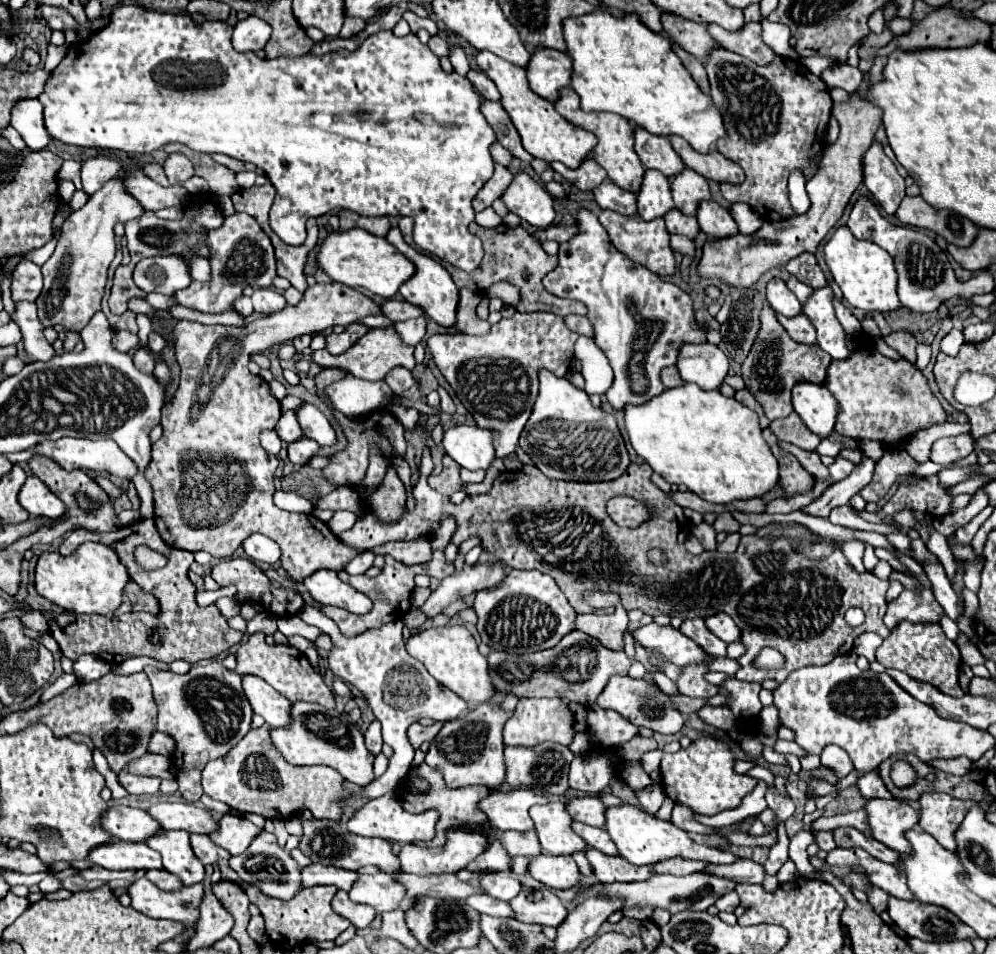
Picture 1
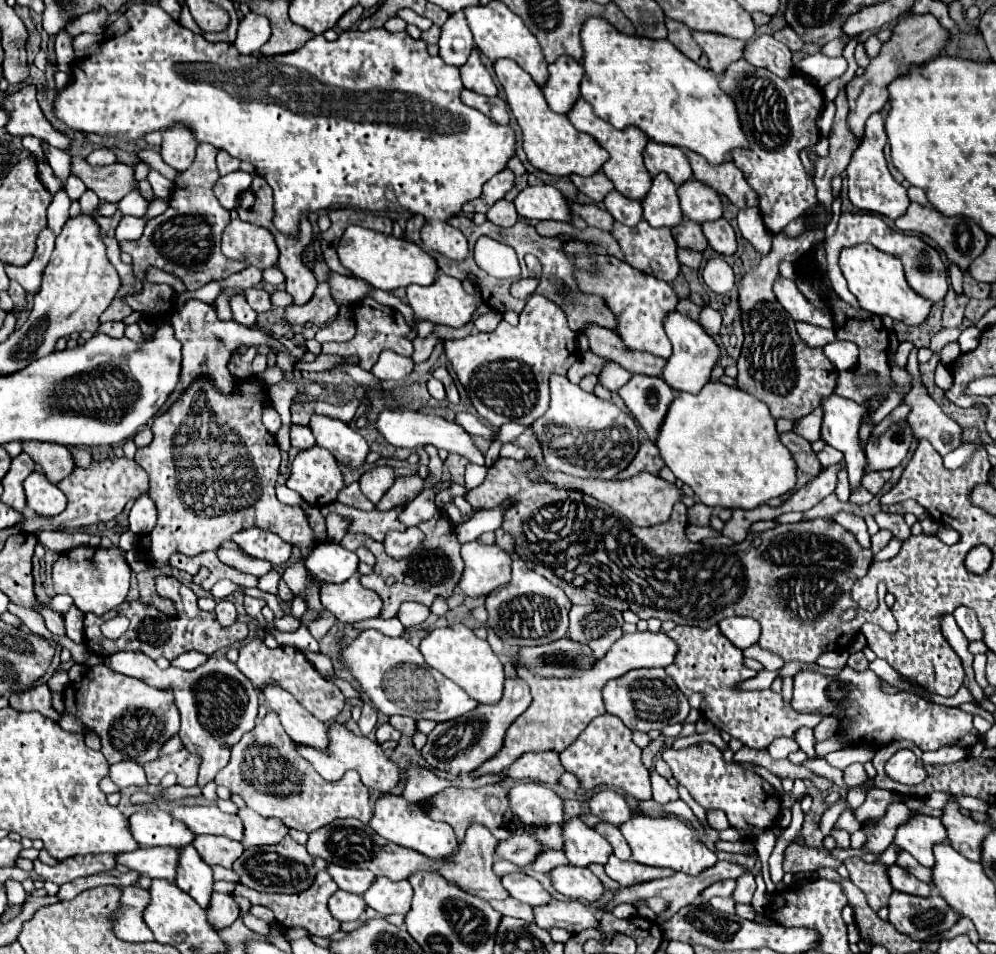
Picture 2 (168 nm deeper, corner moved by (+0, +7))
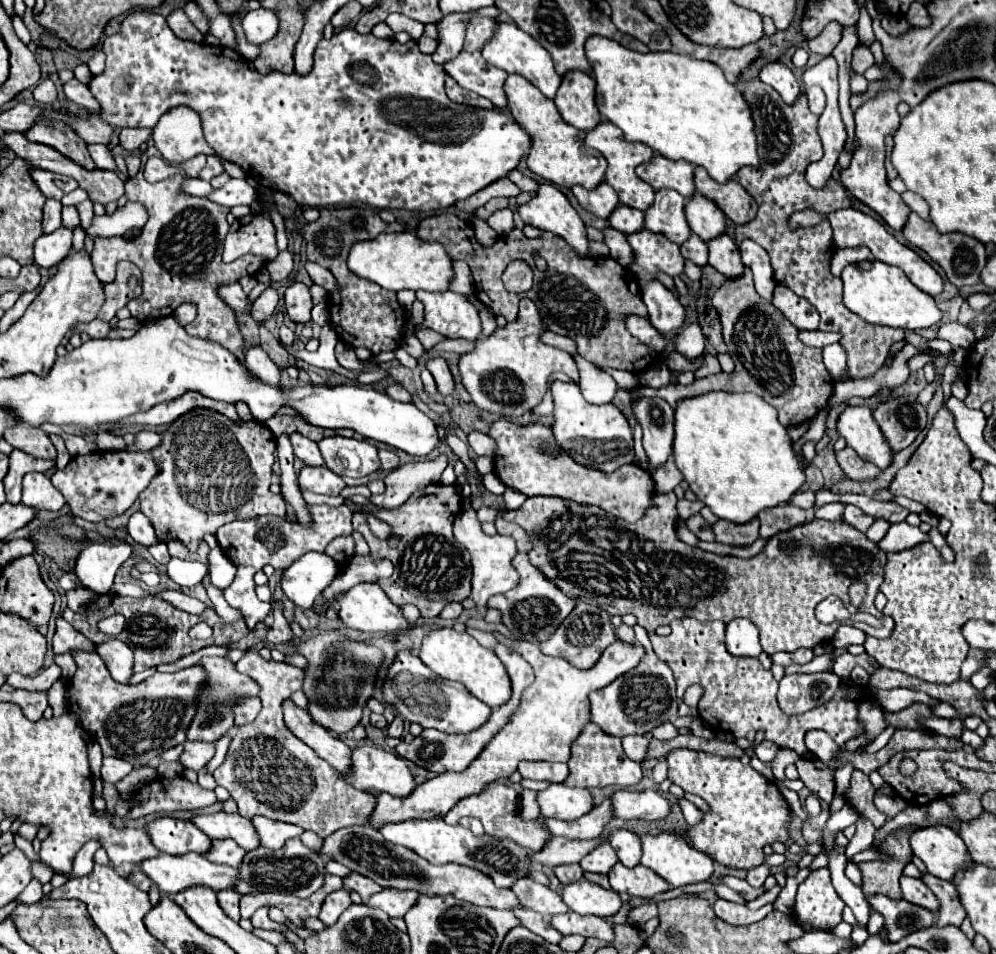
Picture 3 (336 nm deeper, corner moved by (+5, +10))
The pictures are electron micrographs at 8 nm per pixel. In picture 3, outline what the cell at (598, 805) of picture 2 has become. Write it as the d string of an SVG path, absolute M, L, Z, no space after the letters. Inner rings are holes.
M619 790L611 798L613 812L621 820L661 820L671 814L671 802L659 790Z

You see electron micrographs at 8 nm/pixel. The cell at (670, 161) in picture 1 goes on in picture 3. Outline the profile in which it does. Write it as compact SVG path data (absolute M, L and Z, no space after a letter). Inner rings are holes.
M657 154L651 162L637 168L637 176L651 184L653 190L677 190L687 200L695 194L693 166L689 162L669 162L669 158L661 158Z

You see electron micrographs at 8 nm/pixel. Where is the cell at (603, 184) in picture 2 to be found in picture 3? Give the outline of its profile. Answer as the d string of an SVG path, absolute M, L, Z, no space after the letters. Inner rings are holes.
M599 184L595 190L585 190L581 186L573 186L573 194L577 202L597 218L607 220L609 214L619 206L617 192L609 184Z

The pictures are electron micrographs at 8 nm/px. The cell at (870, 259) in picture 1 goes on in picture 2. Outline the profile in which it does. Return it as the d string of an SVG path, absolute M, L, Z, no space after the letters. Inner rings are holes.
M854 245L840 251L840 269L848 281L850 291L860 301L860 307L868 313L888 315L906 325L920 325L928 317L932 303L910 289L904 279L904 269L898 257L882 253L872 245Z

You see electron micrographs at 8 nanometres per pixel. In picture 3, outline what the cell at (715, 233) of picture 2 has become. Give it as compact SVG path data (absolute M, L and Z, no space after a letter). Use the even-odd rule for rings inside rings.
M727 234L711 240L707 246L709 246L709 264L717 272L721 272L727 280L739 278L745 272L739 250L737 250L735 242Z

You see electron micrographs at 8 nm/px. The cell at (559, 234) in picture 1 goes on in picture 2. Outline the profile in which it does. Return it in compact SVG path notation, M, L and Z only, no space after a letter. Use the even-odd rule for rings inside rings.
M642 219L634 229L614 221L610 233L618 241L618 245L620 245L622 253L624 253L624 261L630 263L634 269L638 269L642 273L648 273L648 275L652 275L656 279L662 279L666 283L676 279L676 275L680 271L680 263L676 259L676 241L672 239L670 229L666 229L666 227L654 229L648 221Z

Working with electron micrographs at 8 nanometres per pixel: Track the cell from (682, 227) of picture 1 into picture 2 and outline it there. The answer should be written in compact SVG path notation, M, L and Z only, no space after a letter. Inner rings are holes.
M684 219L682 225L676 225L672 229L672 237L676 239L676 243L680 247L686 247L686 249L704 251L706 245L708 245L708 241L702 233L702 227L696 221L690 221L690 219Z

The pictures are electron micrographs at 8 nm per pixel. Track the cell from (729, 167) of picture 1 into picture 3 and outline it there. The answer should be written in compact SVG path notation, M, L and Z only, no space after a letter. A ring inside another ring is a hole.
M697 166L695 168L695 186L697 186L697 192L703 194L705 198L713 200L727 214L727 218L733 224L747 224L757 216L757 202L735 180L731 180L727 184L713 182L713 178L709 178L709 174L705 174L705 170L701 166Z

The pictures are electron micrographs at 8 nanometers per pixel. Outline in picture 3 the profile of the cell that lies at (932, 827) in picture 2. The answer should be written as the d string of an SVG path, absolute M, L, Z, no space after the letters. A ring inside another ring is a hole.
M945 826L921 828L911 834L911 848L917 858L921 858L929 874L941 880L953 880L957 872L971 868L975 862L965 850L965 842L959 834Z

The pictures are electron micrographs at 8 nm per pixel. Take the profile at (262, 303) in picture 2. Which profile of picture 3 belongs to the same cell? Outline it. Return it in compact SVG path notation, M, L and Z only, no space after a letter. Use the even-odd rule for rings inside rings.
M239 284L219 286L217 294L221 294L221 300L225 304L229 304L229 308L233 308L237 314L249 314L251 312L251 306L247 302L247 294L243 292L243 288Z

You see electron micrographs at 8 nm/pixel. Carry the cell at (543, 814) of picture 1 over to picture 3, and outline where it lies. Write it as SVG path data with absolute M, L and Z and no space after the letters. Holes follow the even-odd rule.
M609 842L597 846L591 854L587 854L581 860L581 868L585 872L597 872L597 874L609 874L609 870L613 870L613 866L619 862L615 850L609 846Z

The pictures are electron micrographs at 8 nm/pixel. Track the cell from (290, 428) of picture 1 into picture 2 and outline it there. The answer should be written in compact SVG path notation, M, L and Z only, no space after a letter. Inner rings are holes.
M294 423L290 425L290 441L292 441L292 447L296 447L300 451L308 449L308 447L312 447L316 443L310 427L306 427L306 425L294 425Z

